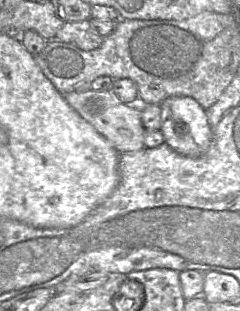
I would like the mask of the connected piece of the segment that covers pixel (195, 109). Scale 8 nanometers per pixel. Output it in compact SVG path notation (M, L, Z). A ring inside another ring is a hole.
M169 97L159 106L165 143L183 156L204 155L212 142L206 110L191 97Z

